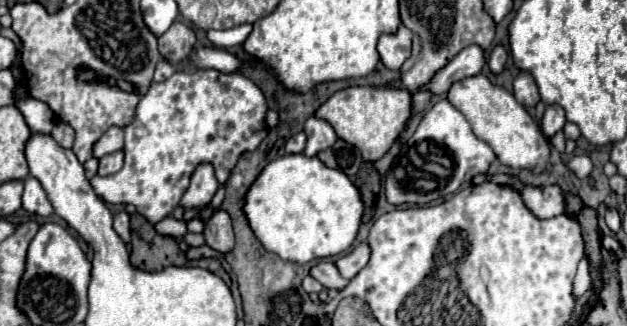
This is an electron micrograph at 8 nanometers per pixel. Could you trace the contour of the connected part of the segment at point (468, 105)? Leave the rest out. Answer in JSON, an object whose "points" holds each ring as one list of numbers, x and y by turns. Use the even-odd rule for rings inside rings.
{"points":[[474,75,474,77,468,77,468,79,456,81,452,85,452,89,448,91,448,101,468,119,474,135,492,147,492,151,496,153,496,157,498,157,498,161,502,165,506,165,510,169,528,169,532,173,546,173,550,169,550,143,548,143,548,139,544,139,544,135,540,133,540,129,534,123,534,119,514,99,512,93,508,93,502,87,492,85,488,81,488,77,484,77,484,75]]}

